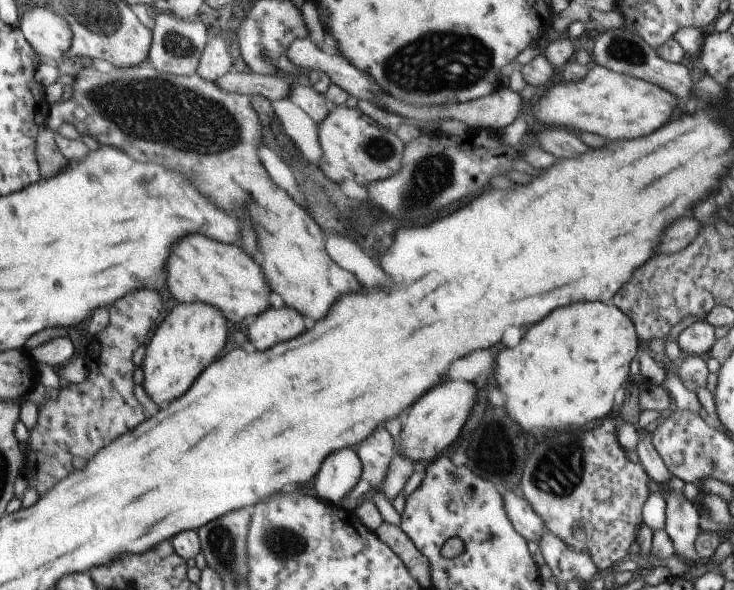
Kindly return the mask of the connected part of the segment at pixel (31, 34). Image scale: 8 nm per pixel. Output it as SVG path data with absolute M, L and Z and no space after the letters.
M28 8L20 12L19 30L33 50L48 62L62 64L71 50L73 35L60 12L46 8Z

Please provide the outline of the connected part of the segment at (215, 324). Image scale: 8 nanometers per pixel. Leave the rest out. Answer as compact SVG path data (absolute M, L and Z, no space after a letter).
M178 304L156 328L143 359L143 387L154 404L180 398L200 376L200 372L218 356L228 338L226 318L214 306L182 306Z

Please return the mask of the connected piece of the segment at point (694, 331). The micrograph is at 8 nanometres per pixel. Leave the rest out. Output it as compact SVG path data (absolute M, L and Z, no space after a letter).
M706 320L694 322L692 326L684 328L677 340L680 349L688 355L703 357L707 357L715 342L715 329Z

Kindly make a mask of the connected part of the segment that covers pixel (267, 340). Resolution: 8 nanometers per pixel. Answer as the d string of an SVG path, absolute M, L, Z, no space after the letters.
M290 308L266 310L248 328L248 338L258 350L268 350L284 340L296 338L304 332L302 316Z

